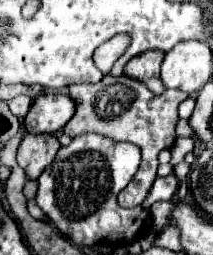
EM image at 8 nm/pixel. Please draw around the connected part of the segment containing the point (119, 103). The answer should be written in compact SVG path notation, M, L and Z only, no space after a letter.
M110 74L104 76L104 80L96 84L74 84L68 88L70 98L76 104L76 112L72 120L64 126L64 132L70 138L76 138L86 132L108 136L116 142L132 142L142 150L142 162L136 172L136 176L130 180L130 184L118 194L118 204L122 208L134 208L142 204L142 200L148 196L148 190L152 182L156 180L158 168L158 154L164 148L170 148L176 140L174 128L178 122L178 106L188 98L188 94L180 90L166 90L160 96L154 96L146 84L138 80L130 80L128 76L114 78Z

